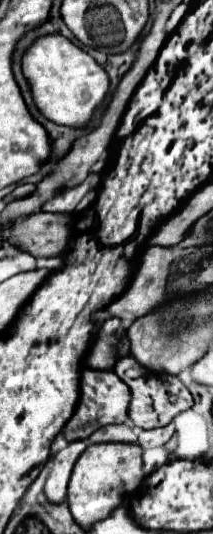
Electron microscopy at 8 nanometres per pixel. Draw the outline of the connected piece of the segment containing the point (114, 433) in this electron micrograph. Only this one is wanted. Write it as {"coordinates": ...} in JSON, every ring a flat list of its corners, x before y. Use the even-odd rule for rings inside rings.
{"coordinates":[[107,425,97,429,89,439,89,445,93,443,137,443,137,435,131,431,129,425]]}

